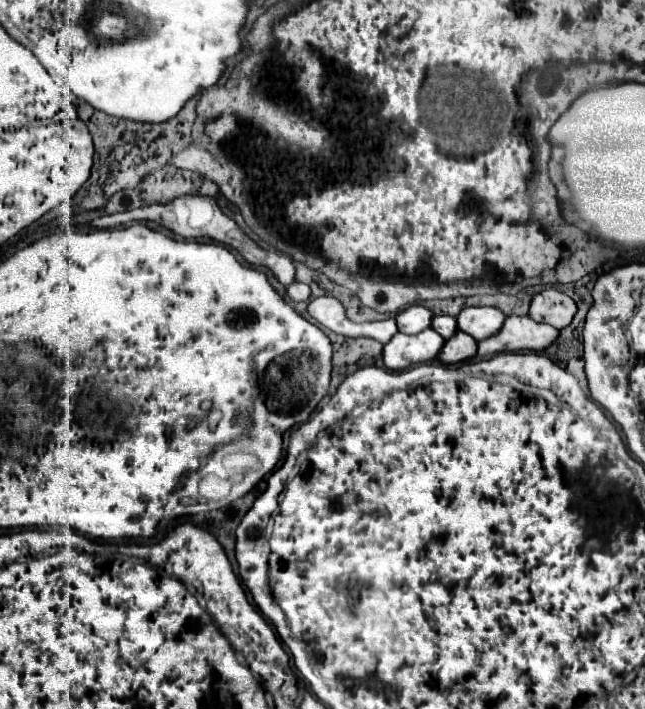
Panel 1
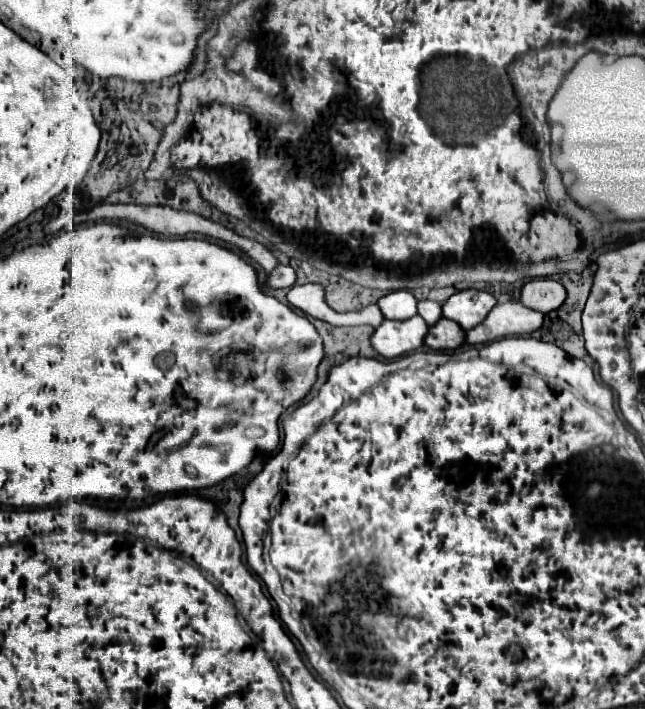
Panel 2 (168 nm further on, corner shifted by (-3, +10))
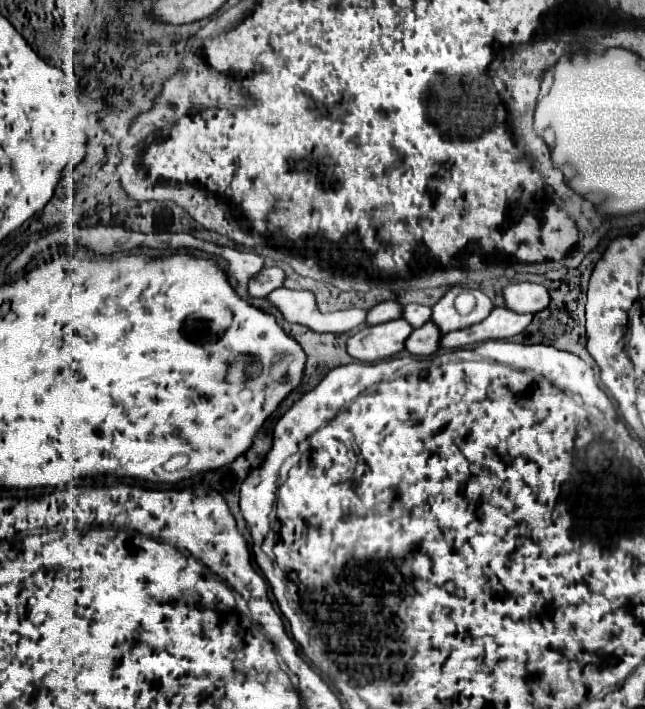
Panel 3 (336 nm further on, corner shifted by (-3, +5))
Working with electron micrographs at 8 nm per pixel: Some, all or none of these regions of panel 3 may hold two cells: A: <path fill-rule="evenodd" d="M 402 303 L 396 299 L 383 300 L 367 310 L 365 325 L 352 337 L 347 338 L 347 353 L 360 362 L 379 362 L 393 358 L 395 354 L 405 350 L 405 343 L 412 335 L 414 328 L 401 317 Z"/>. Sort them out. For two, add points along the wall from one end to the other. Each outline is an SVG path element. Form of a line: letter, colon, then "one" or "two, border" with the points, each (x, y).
A: two, border (400, 317), (382, 323), (365, 325)

